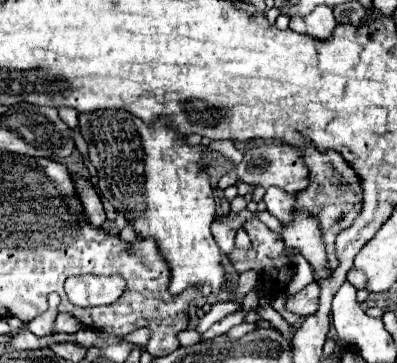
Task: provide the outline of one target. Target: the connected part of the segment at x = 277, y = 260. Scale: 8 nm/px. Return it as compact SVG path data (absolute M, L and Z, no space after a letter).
M252 218L243 225L243 229L248 234L251 246L250 248L234 248L230 254L228 254L228 260L234 264L234 268L238 270L238 274L242 272L248 272L248 270L256 270L258 276L260 276L260 286L262 286L262 292L270 298L276 298L282 290L286 290L288 282L292 280L292 276L296 274L296 268L294 268L294 256L296 252L292 248L286 248L284 240L280 238L280 234L272 232L266 224L262 224L258 218Z

